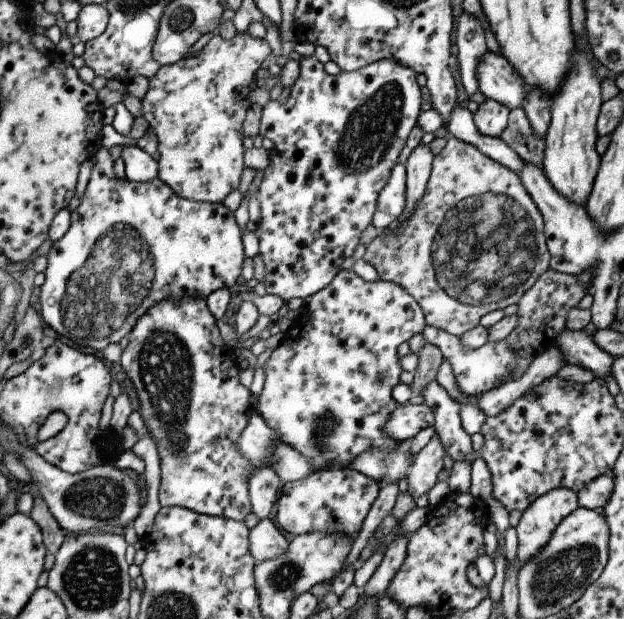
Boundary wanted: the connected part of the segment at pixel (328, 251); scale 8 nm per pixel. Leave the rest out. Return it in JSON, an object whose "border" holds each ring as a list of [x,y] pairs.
{"border":[[[311,52],[310,56],[303,56],[300,60],[299,78],[297,78],[295,84],[291,84],[291,92],[287,100],[285,102],[270,100],[263,107],[260,135],[266,136],[271,142],[274,142],[274,147],[270,151],[271,164],[269,162],[269,166],[264,170],[261,188],[259,188],[256,196],[260,202],[261,210],[261,221],[256,233],[259,240],[259,254],[265,264],[265,294],[281,296],[286,303],[292,298],[309,298],[313,294],[317,294],[319,290],[329,286],[333,282],[333,278],[343,271],[341,264],[346,258],[353,256],[363,230],[372,223],[378,196],[381,190],[385,188],[387,180],[391,178],[391,171],[395,163],[398,162],[398,156],[409,138],[409,133],[417,124],[421,102],[423,102],[421,87],[417,83],[417,75],[418,73],[412,68],[405,68],[403,64],[399,64],[395,60],[380,60],[356,71],[340,71],[336,75],[329,75],[325,72],[324,64]]]}

